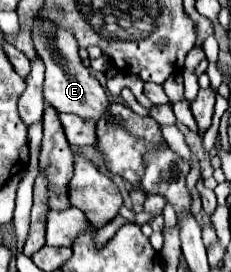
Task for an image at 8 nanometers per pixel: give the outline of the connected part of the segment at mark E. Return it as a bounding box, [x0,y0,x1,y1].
[34,18,108,122]

